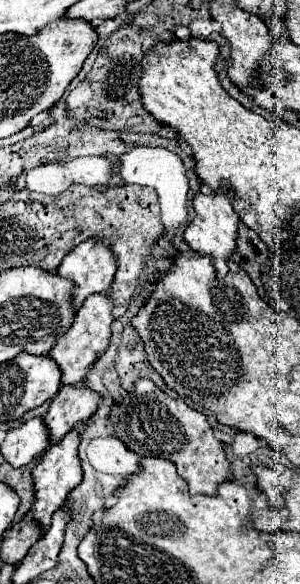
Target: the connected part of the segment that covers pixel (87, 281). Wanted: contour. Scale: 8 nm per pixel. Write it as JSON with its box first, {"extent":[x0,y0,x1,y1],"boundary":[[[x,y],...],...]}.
{"extent":[58,238,116,306],"boundary":[[[88,238],[82,244],[78,244],[58,266],[58,274],[72,280],[76,284],[74,288],[74,306],[82,306],[84,300],[90,294],[98,294],[98,292],[106,292],[112,282],[114,282],[114,274],[116,274],[116,254],[112,252],[110,246],[106,246],[106,242],[102,242],[102,238]]]}

